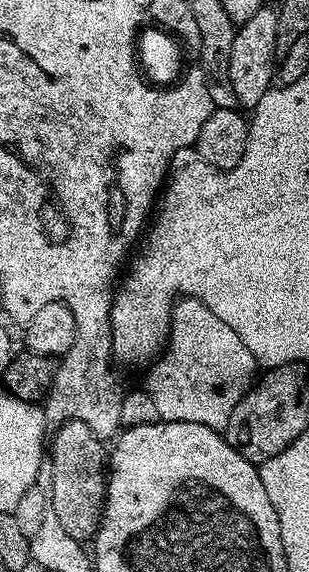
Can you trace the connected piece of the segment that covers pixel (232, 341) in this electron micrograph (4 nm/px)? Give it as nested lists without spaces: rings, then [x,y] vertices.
[[[182,298],[175,303],[174,311],[170,313],[170,331],[164,351],[149,368],[144,390],[152,398],[161,419],[172,422],[200,422],[200,426],[219,430],[225,429],[236,402],[244,398],[244,394],[256,379],[254,355],[252,350],[248,350],[248,346],[244,346],[244,342],[240,342],[240,334],[236,334],[232,326],[224,326],[224,322],[220,322],[220,318],[216,318],[216,314],[208,310],[208,306],[193,298]]]

